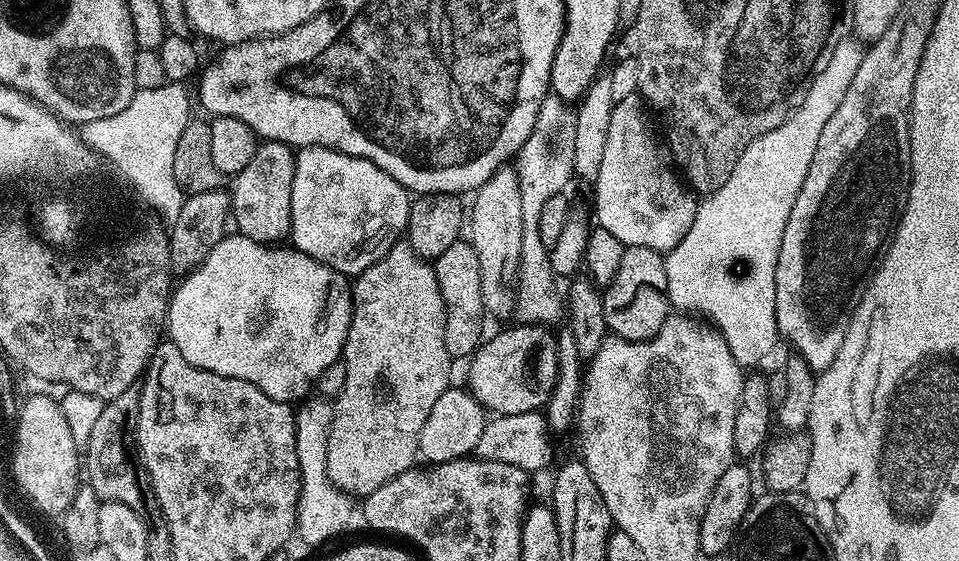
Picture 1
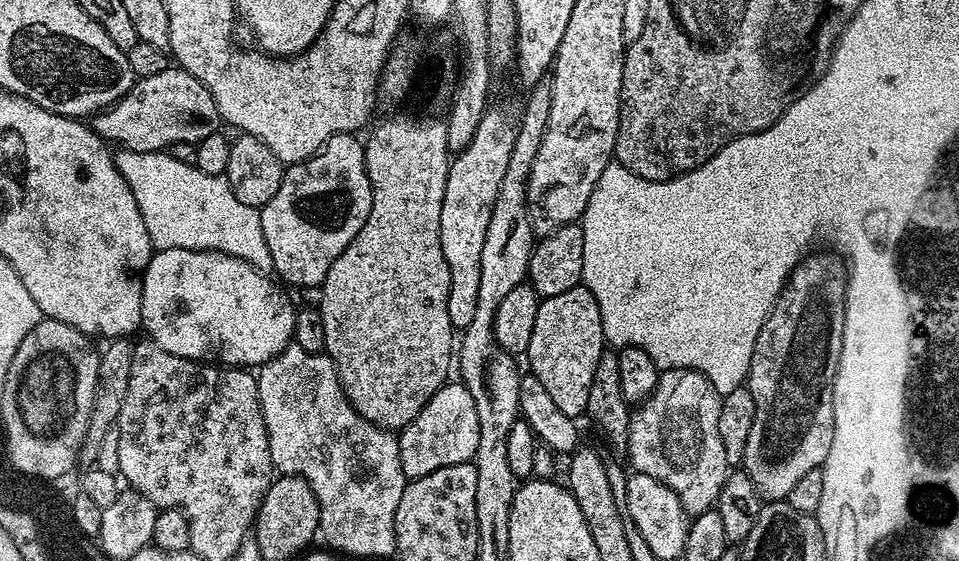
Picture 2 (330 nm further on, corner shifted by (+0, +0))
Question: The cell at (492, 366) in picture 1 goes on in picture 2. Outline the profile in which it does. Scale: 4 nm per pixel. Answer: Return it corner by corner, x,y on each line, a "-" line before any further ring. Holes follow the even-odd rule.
586,287
571,288
566,294
545,296
538,306
538,318
534,318
534,334
530,334
530,346
526,359
531,375
546,386
550,398
562,414
580,418
587,413
590,402
590,382
594,382
594,370
606,351
602,314
598,314
598,302

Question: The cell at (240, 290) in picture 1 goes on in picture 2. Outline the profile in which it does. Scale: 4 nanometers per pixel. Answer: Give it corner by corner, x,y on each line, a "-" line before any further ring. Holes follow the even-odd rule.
196,248
156,250
144,271
142,328
147,339
153,340
170,354
201,362
221,360
224,366
252,370
270,362
283,348
293,343
296,308
283,290
271,275
226,253

